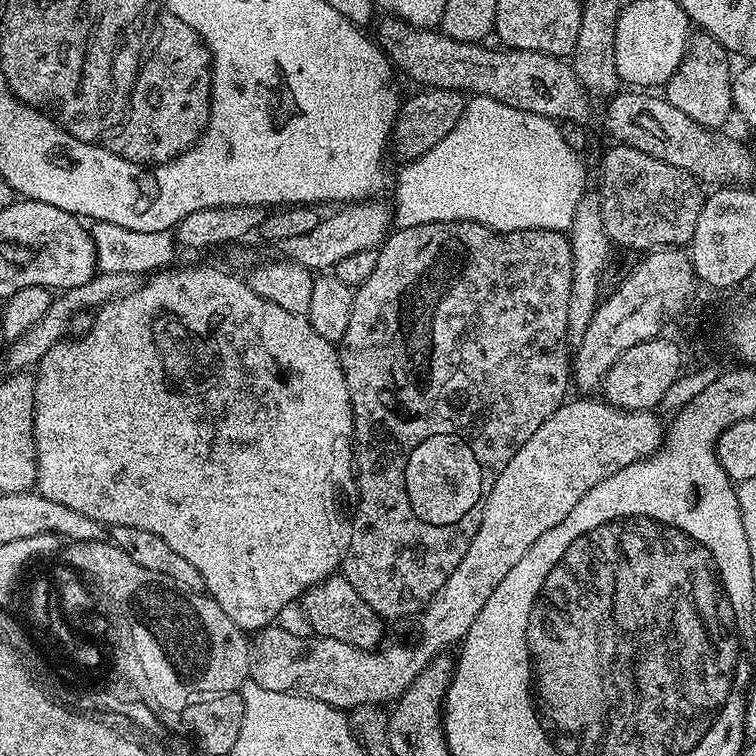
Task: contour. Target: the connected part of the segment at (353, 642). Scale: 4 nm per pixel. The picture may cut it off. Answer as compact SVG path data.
M343 574L328 576L322 583L314 585L309 592L304 593L303 604L304 616L315 635L334 638L338 642L346 642L358 650L367 652L374 652L385 643L385 617L376 613L364 601L362 594L358 594L358 590L350 586L348 577Z

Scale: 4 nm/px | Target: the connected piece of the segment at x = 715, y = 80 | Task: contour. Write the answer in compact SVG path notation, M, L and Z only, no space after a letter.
M697 31L689 39L688 49L682 58L679 70L671 76L667 84L663 85L662 95L670 102L670 106L678 106L682 114L694 118L704 128L713 130L723 129L724 123L734 116L732 102L732 82L734 67L730 61L730 54L714 37L707 32Z

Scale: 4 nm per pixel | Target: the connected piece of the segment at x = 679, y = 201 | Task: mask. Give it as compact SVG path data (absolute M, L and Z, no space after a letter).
M616 144L604 156L604 166L600 170L600 189L598 189L600 197L600 213L602 214L602 222L606 226L606 234L613 245L624 248L633 248L639 254L647 254L658 248L679 248L681 246L691 245L694 238L694 226L698 226L698 216L702 214L702 206L704 205L705 193L702 191L701 185L688 172L678 170L674 166L670 166L666 162L662 162L658 158L650 158L650 154L642 154L642 150L631 148L625 144Z

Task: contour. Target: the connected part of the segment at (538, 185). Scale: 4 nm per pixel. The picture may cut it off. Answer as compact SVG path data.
M473 95L464 105L462 118L458 118L458 126L434 146L434 150L426 150L416 160L409 161L403 165L400 177L395 177L396 204L394 203L394 224L396 228L409 228L410 226L422 226L434 222L454 222L455 220L469 220L478 222L482 226L492 229L493 232L513 232L514 230L530 230L541 228L542 230L554 230L555 232L567 233L574 222L574 214L578 210L580 200L586 194L584 188L584 168L580 165L581 157L570 146L566 146L559 127L553 121L547 120L545 116L530 114L526 110L514 110L514 106L506 106L489 96Z

